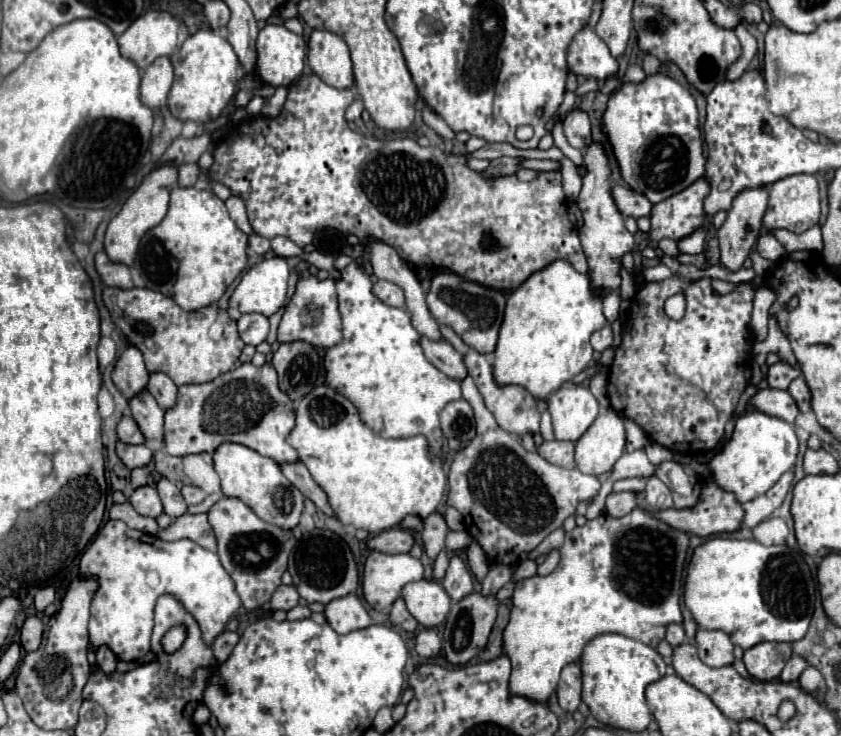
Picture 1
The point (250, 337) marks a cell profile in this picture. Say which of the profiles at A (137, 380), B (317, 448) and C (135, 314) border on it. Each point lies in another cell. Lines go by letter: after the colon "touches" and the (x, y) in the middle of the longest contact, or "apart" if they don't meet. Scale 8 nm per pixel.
A: apart
B: apart
C: touches (240, 334)

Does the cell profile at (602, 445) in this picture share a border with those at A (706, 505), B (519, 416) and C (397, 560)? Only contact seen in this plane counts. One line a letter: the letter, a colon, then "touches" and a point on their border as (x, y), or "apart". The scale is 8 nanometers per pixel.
A: apart
B: apart
C: apart

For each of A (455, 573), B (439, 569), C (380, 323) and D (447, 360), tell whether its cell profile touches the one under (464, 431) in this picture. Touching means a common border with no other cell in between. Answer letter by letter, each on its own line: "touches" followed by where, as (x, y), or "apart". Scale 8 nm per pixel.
A: apart
B: apart
C: touches (439, 417)
D: apart

